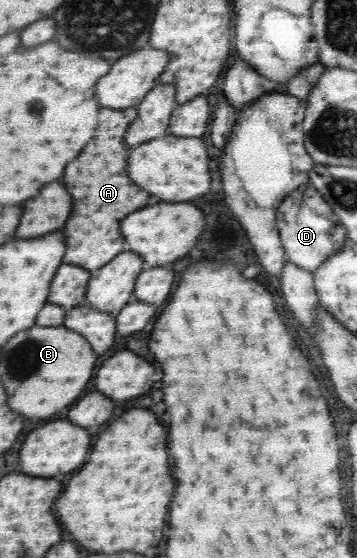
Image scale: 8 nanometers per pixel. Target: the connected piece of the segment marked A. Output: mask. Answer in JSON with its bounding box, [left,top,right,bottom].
[62,107,150,271]

